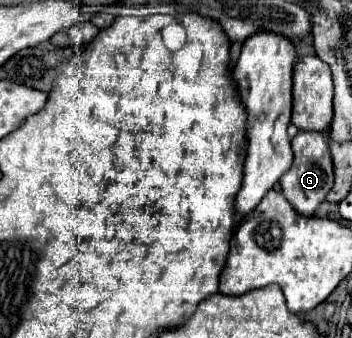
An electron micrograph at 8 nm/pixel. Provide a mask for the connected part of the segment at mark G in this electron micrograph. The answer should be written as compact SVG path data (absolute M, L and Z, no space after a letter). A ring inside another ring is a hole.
M299 131L293 137L291 147L293 147L295 159L293 159L291 169L281 177L281 191L299 215L311 217L317 211L317 207L325 201L325 195L333 187L333 163L331 163L329 139L323 133L315 133L315 131L303 133L303 131Z

